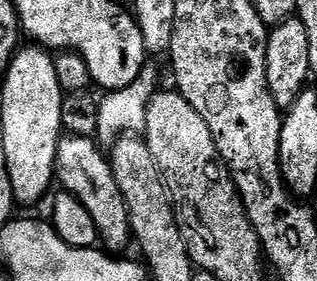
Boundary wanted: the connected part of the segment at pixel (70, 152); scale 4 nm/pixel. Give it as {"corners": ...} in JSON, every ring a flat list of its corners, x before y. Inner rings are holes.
{"corners":[[62,137,57,143,55,178,58,183,65,185,62,186,64,193,74,194,79,204,83,204,87,212,91,212,91,220,95,220,95,228,106,251,121,252,125,245,130,245,133,229,129,223,123,192,119,192,119,184,115,184,115,176,106,151,93,138]]}

